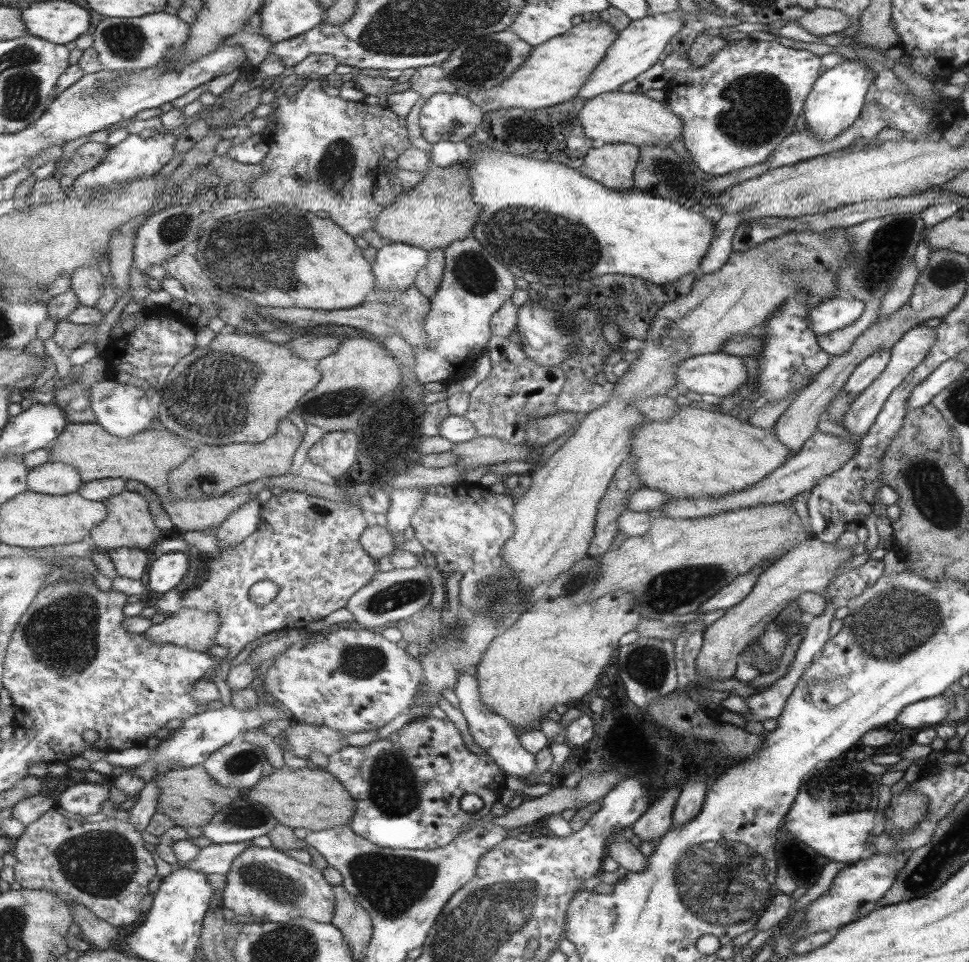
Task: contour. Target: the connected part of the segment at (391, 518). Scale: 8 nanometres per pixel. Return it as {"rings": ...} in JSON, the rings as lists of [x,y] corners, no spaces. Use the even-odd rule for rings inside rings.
{"rings":[[[427,487],[399,488],[389,493],[392,498],[390,513],[387,514],[388,527],[393,532],[403,532],[411,526],[412,518],[420,509],[422,498],[426,495]]]}

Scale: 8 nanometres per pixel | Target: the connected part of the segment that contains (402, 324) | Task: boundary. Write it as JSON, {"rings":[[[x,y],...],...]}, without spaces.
{"rings":[[[412,286],[406,291],[402,291],[400,298],[392,304],[381,302],[372,297],[361,306],[343,310],[319,310],[295,307],[281,308],[261,306],[259,304],[257,304],[256,309],[260,314],[264,314],[264,316],[270,316],[270,318],[276,318],[276,320],[286,322],[286,324],[294,324],[298,328],[309,331],[314,326],[337,324],[339,326],[351,326],[361,334],[380,339],[397,335],[414,349],[415,347],[425,347],[427,341],[429,341],[429,336],[427,336],[426,332],[426,318],[432,309],[432,302],[416,286]]]}

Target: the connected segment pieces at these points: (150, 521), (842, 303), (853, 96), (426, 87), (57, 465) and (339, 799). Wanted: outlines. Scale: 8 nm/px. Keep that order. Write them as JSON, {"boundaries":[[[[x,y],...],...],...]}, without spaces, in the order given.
{"boundaries":[[[[130,492],[111,497],[109,501],[103,503],[108,506],[108,517],[105,522],[96,526],[90,536],[91,541],[100,548],[113,550],[121,547],[131,547],[134,549],[148,550],[163,538],[164,531],[157,526],[152,515],[150,502],[138,492]]],[[[835,296],[808,308],[804,320],[815,337],[833,333],[853,322],[864,312],[864,301]]],[[[843,61],[829,68],[817,78],[812,92],[805,101],[805,129],[809,129],[820,141],[825,142],[843,132],[860,116],[864,106],[867,88],[874,79],[875,72],[861,61]]],[[[440,65],[423,66],[411,76],[411,89],[422,94],[423,98],[431,98],[437,92],[457,93],[460,90],[447,78]]],[[[47,460],[30,470],[28,490],[39,494],[69,495],[78,493],[83,483],[81,473],[73,465]]],[[[311,765],[291,770],[286,766],[274,770],[247,792],[247,799],[268,806],[281,825],[289,829],[304,828],[308,832],[320,832],[336,827],[351,827],[358,802],[337,775]]]]}

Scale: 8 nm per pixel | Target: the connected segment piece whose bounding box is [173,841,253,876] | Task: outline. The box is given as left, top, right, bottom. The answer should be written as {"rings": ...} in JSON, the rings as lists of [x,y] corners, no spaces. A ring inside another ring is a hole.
{"rings":[[[245,841],[233,844],[207,845],[202,848],[201,854],[191,862],[177,861],[173,868],[191,867],[193,870],[203,871],[205,874],[222,874],[227,876],[232,869],[236,858],[253,846],[253,842]]]}

